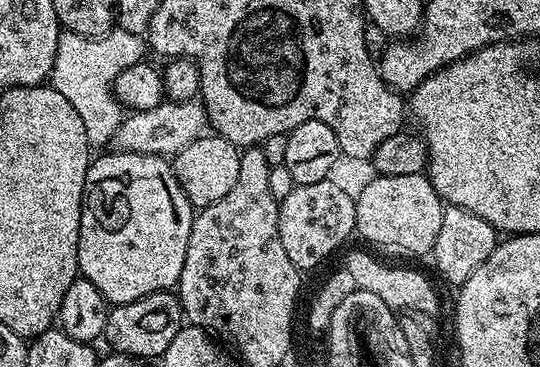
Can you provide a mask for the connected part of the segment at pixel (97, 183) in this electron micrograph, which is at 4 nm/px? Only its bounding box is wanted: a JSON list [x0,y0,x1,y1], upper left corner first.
[79,149,193,305]

